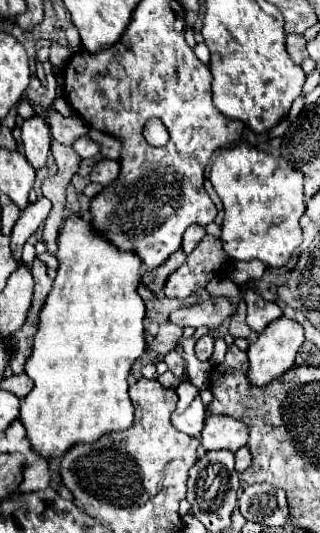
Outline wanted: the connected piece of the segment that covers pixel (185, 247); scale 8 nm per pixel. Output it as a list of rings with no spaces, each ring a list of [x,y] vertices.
[[[190,226],[186,232],[184,232],[184,238],[182,238],[182,252],[188,256],[198,244],[200,240],[206,236],[206,230],[204,228],[198,228],[198,226]]]

